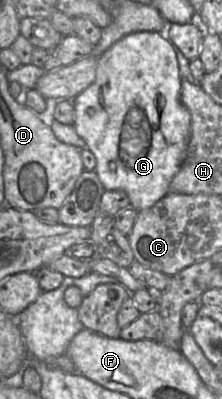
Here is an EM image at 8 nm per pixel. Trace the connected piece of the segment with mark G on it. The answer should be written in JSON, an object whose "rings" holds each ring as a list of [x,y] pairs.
{"rings":[[[141,31],[126,35],[117,41],[98,57],[96,79],[93,84],[79,93],[72,101],[75,109],[73,126],[77,134],[85,141],[87,148],[95,155],[96,167],[94,171],[98,175],[105,190],[121,190],[126,192],[130,199],[130,207],[138,212],[150,208],[170,192],[170,183],[179,171],[187,154],[191,128],[191,113],[181,101],[181,73],[177,55],[174,44],[167,39],[165,32]]]}

